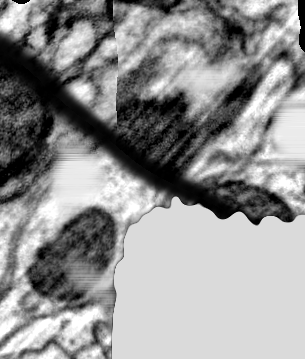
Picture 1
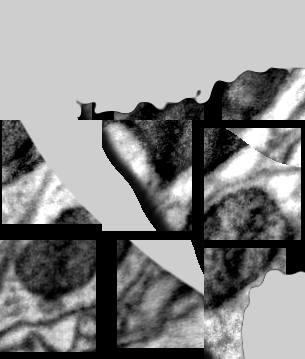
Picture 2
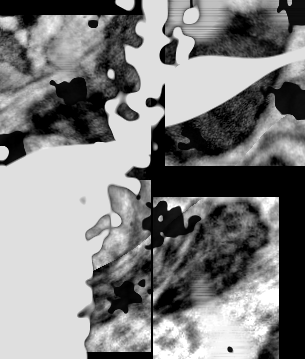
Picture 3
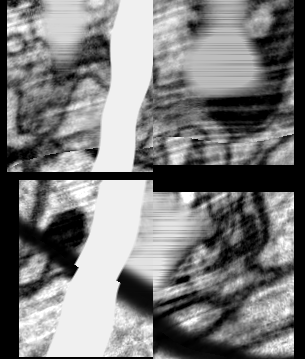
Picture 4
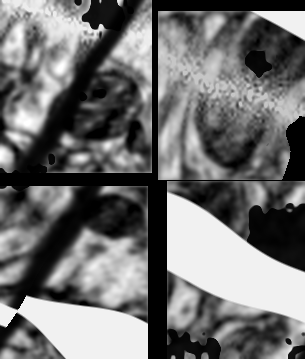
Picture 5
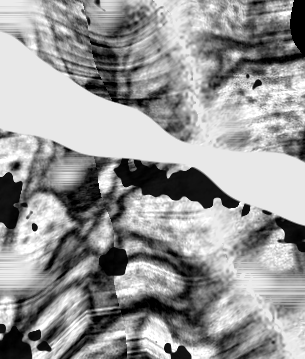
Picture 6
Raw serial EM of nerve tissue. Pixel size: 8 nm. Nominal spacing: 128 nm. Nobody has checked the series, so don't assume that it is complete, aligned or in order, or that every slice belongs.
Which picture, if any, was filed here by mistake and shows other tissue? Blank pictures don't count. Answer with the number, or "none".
5

